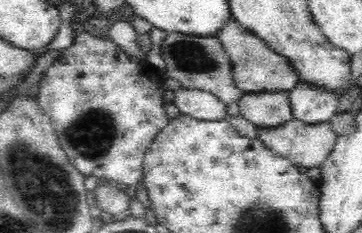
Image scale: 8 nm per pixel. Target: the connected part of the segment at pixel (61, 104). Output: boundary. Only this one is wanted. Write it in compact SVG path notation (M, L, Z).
M73 18L72 30L74 30L74 42L72 42L72 46L62 50L57 60L42 73L41 79L38 81L35 89L35 103L39 106L42 114L51 122L52 128L56 131L57 137L59 138L61 147L66 151L73 166L82 175L85 177L94 176L97 178L107 178L113 184L121 185L122 187L136 185L143 177L143 164L148 146L151 145L151 142L155 140L157 134L170 122L170 118L166 115L166 109L164 109L167 94L165 94L163 89L161 89L158 94L156 94L156 92L146 94L146 90L150 90L150 88L146 88L146 86L144 86L144 94L142 94L142 92L140 92L142 74L144 74L144 76L148 76L148 74L142 72L140 64L132 62L115 42L112 42L109 38L100 38L100 36L90 34L90 32L82 26L82 22L73 20Z

